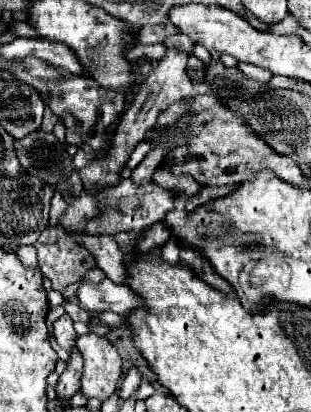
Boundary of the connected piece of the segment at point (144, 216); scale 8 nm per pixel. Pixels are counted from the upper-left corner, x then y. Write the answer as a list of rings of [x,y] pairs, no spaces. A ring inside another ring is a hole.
[[[121,180],[119,186],[105,190],[101,196],[91,196],[85,190],[85,196],[77,204],[69,206],[59,220],[61,228],[85,228],[93,234],[115,234],[115,232],[141,232],[155,222],[165,218],[165,212],[173,208],[173,190],[165,190],[153,182],[145,186],[135,186],[131,180]],[[89,220],[89,222],[85,222]]]

